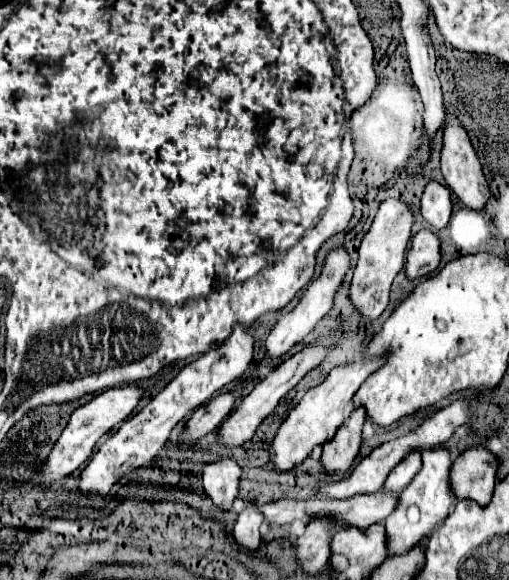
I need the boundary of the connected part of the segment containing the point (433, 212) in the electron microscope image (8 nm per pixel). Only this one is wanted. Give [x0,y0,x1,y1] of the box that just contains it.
[420,180,452,232]

